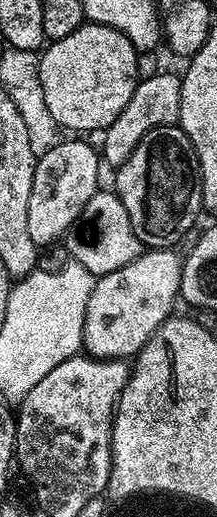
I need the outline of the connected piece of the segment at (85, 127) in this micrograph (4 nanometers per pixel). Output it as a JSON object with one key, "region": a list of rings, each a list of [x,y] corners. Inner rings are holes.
{"region":[[[85,22],[82,26],[78,26],[78,30],[74,30],[74,34],[66,34],[66,38],[51,41],[39,53],[39,62],[43,97],[54,122],[64,130],[73,128],[76,131],[73,133],[76,134],[96,131],[99,133],[110,127],[114,118],[118,118],[118,114],[126,110],[126,102],[130,102],[136,89],[138,83],[136,59],[138,59],[138,53],[130,42],[130,38],[126,38],[124,32],[105,24]]]}

